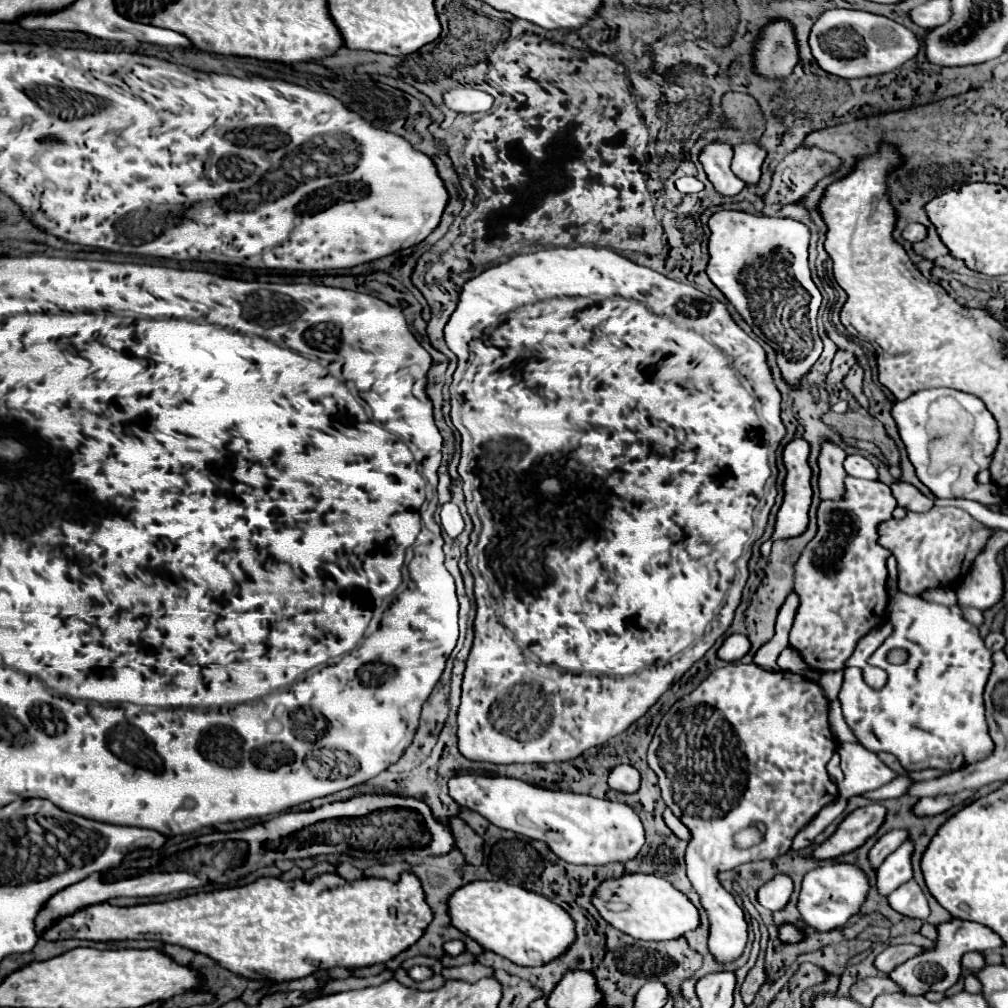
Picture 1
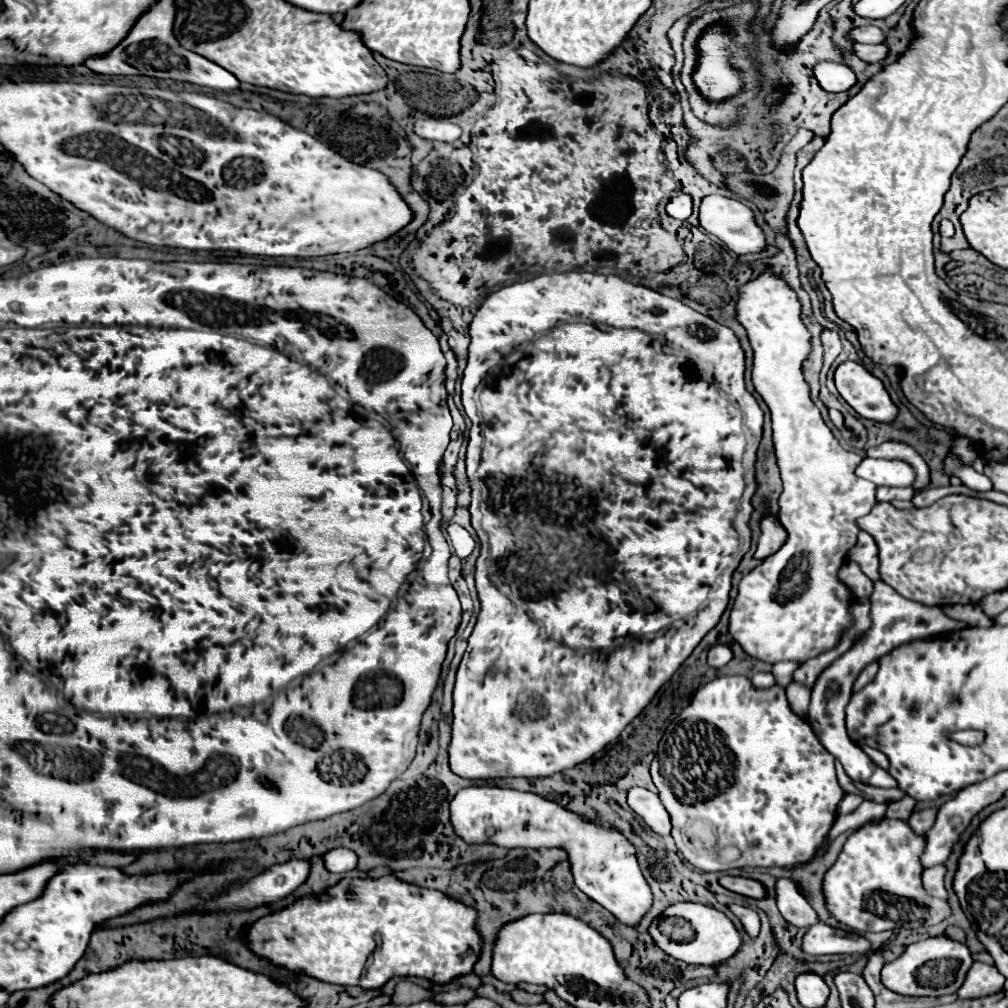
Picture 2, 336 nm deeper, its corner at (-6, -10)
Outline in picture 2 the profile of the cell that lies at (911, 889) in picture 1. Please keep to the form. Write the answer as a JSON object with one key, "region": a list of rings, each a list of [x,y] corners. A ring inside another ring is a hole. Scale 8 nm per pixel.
{"region":[[[937,864],[933,868],[927,868],[923,872],[923,886],[925,890],[935,896],[935,898],[947,898],[947,890],[945,890],[945,864]]]}

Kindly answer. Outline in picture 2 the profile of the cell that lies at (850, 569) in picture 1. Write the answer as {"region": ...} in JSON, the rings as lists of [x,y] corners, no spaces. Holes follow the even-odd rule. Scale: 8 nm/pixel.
{"region":[[[877,488],[877,500],[879,502],[891,502],[891,500],[911,500],[915,496],[913,488]]]}

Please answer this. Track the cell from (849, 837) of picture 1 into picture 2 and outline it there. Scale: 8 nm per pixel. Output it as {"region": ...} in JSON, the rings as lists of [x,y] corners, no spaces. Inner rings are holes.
{"region":[[[903,796],[897,802],[891,802],[887,808],[887,818],[899,818],[899,820],[909,820],[913,808],[915,808],[915,800],[911,796]]]}

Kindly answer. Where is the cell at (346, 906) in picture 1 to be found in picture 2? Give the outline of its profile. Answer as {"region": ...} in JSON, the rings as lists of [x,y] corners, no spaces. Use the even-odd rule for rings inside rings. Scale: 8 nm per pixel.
{"region":[[[395,876],[383,878],[343,878],[321,896],[305,896],[281,912],[257,920],[247,938],[247,946],[277,966],[285,966],[295,974],[307,974],[317,980],[339,986],[383,988],[393,976],[419,976],[435,984],[447,984],[457,976],[473,970],[481,936],[477,932],[477,908],[461,904],[439,890],[419,888],[401,882]]]}

